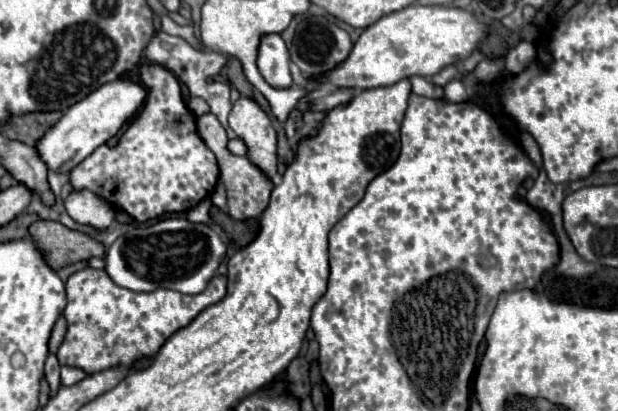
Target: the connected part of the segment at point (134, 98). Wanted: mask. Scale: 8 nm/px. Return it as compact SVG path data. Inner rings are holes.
M117 78L115 82L107 82L91 92L87 98L73 104L65 116L39 140L37 150L43 154L43 162L55 172L73 170L81 160L85 160L95 148L113 138L143 106L147 98L147 90L137 80Z

